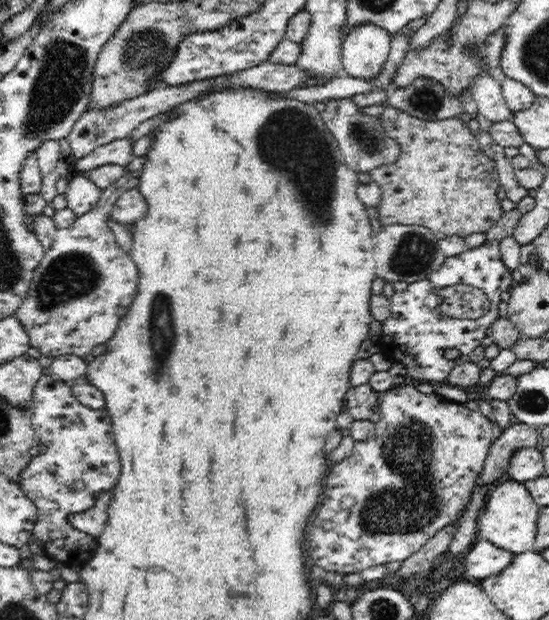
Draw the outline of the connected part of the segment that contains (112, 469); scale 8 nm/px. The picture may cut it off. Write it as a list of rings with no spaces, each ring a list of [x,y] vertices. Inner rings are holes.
[[[47,371],[35,383],[31,397],[30,425],[47,449],[32,458],[19,475],[19,488],[38,509],[38,520],[28,543],[38,543],[43,555],[57,563],[79,567],[93,557],[98,540],[71,526],[67,515],[91,509],[97,497],[103,491],[113,489],[118,481],[121,464],[112,430],[112,417],[105,409],[84,407],[67,382]]]

